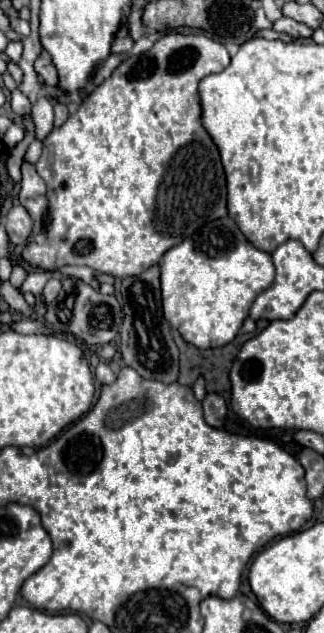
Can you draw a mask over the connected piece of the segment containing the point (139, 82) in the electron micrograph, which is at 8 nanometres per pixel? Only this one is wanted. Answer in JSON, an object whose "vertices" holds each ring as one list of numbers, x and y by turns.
{"vertices":[[172,32,172,34,162,36,146,54,130,56,128,60,124,60,112,72,110,78,106,78,98,88,94,88,94,92,90,92,88,98,80,104,78,112,70,114,68,120,60,128,54,128,44,138,44,150,42,150,40,160,36,162,36,170,48,188,48,192,46,192,48,212,44,218,44,230,32,232,30,238,26,240,26,246,22,250,24,260,28,260,32,266,36,266,40,270,52,270,52,268,62,268,62,266,72,264,72,266,90,266,98,272,112,274,114,278,136,276,136,274,142,274,150,264,156,264,168,248,180,244,182,238,194,234,206,222,226,216,226,178,224,178,224,170,220,164,218,148,212,142,212,138,208,136,208,132,202,128,202,122,200,122,198,84,204,76,222,72,228,64,230,64,230,56,222,44,206,38,204,34,184,36,184,34]]}

